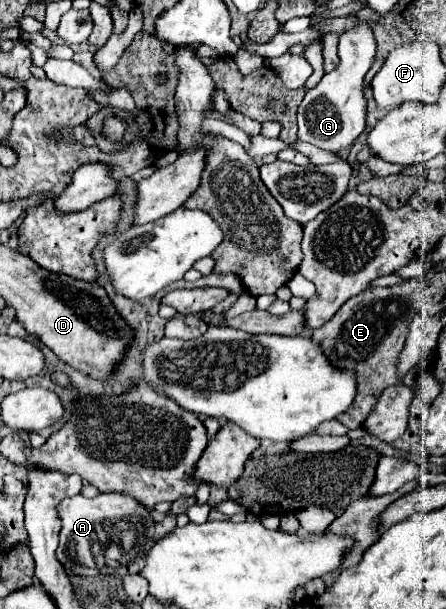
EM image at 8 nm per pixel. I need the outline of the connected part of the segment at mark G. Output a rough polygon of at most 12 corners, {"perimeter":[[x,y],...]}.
{"perimeter":[[368,23],[340,35],[338,67],[298,107],[298,139],[332,153],[366,129]]}

